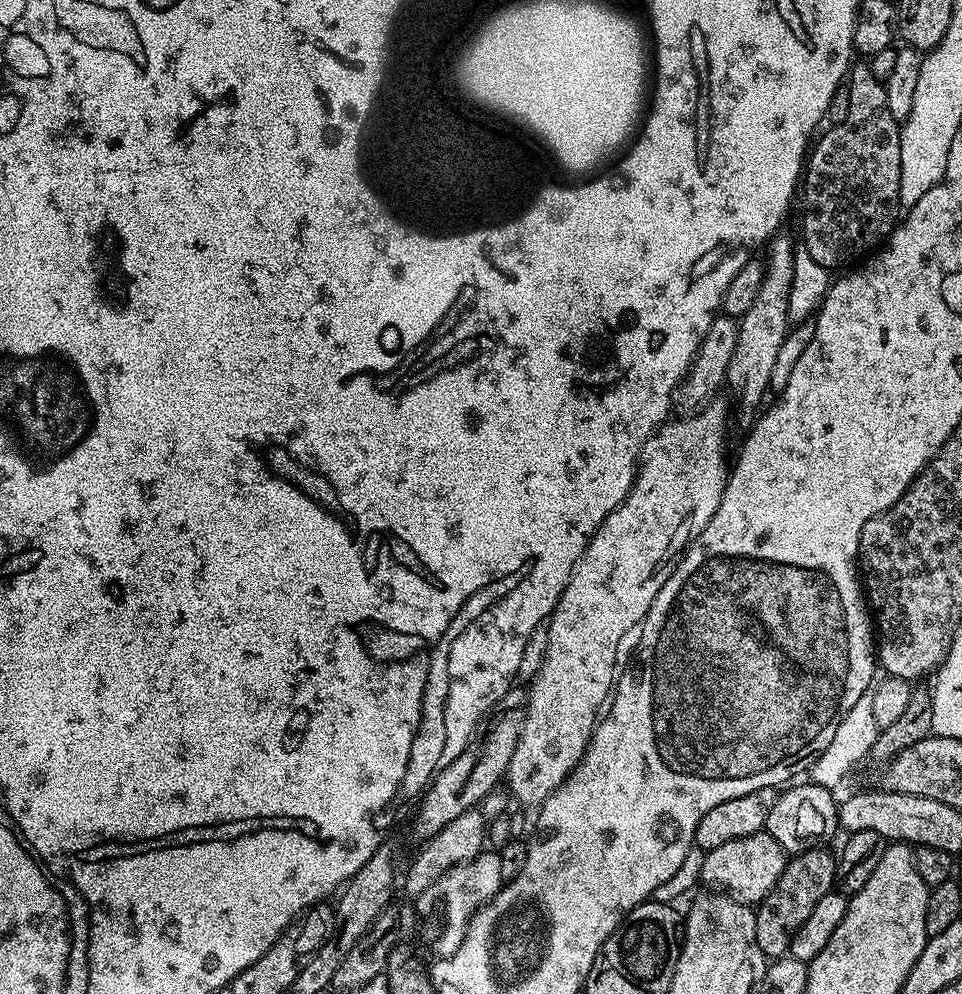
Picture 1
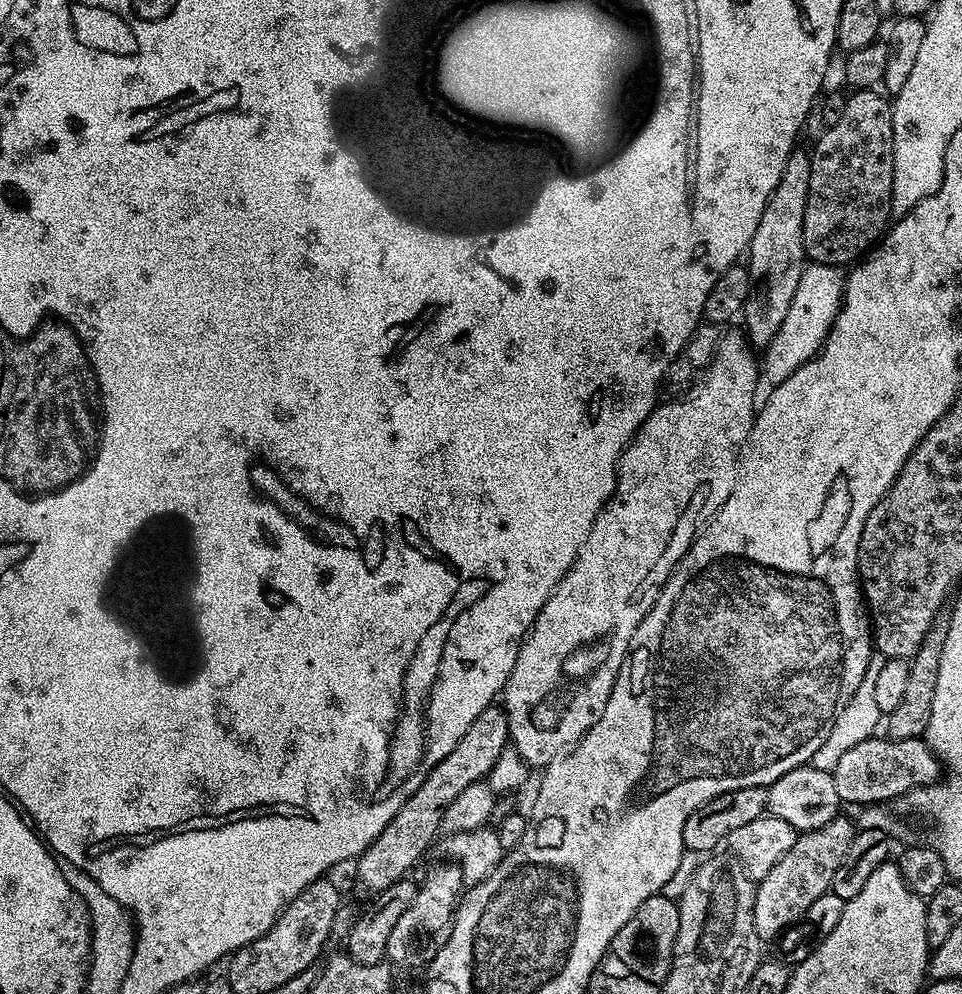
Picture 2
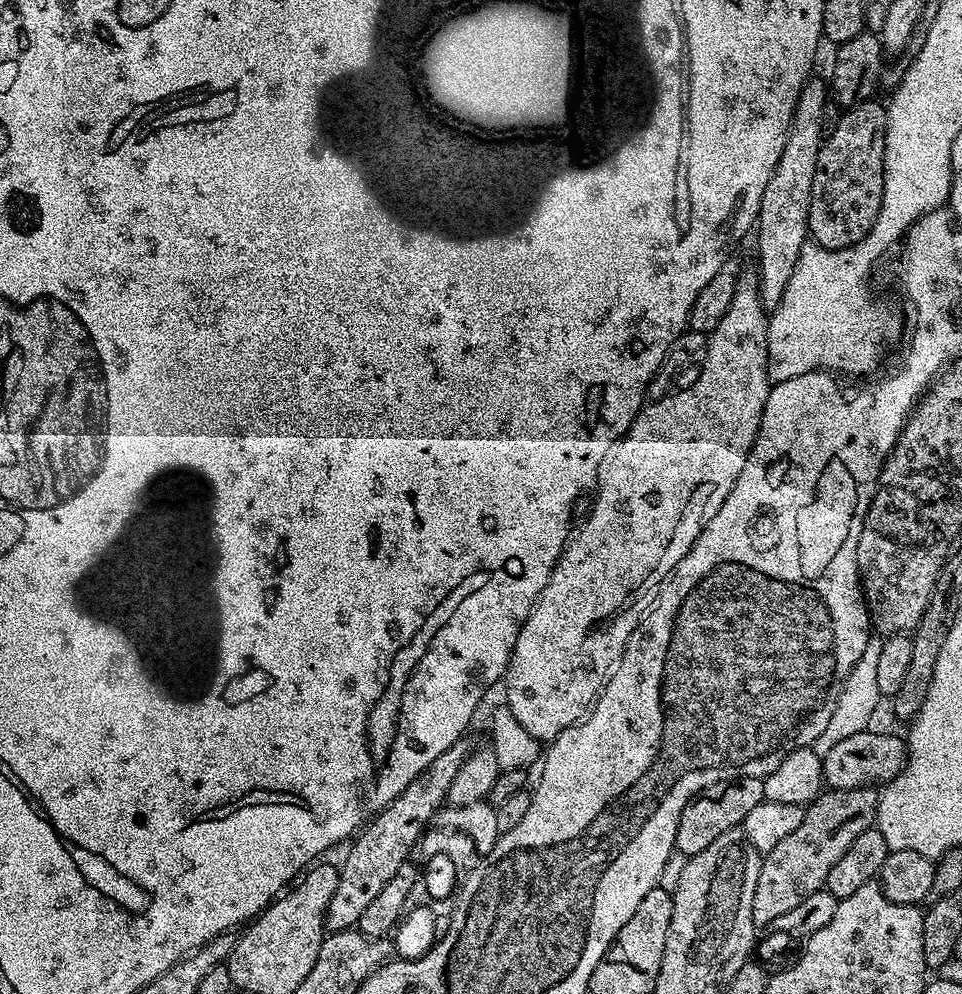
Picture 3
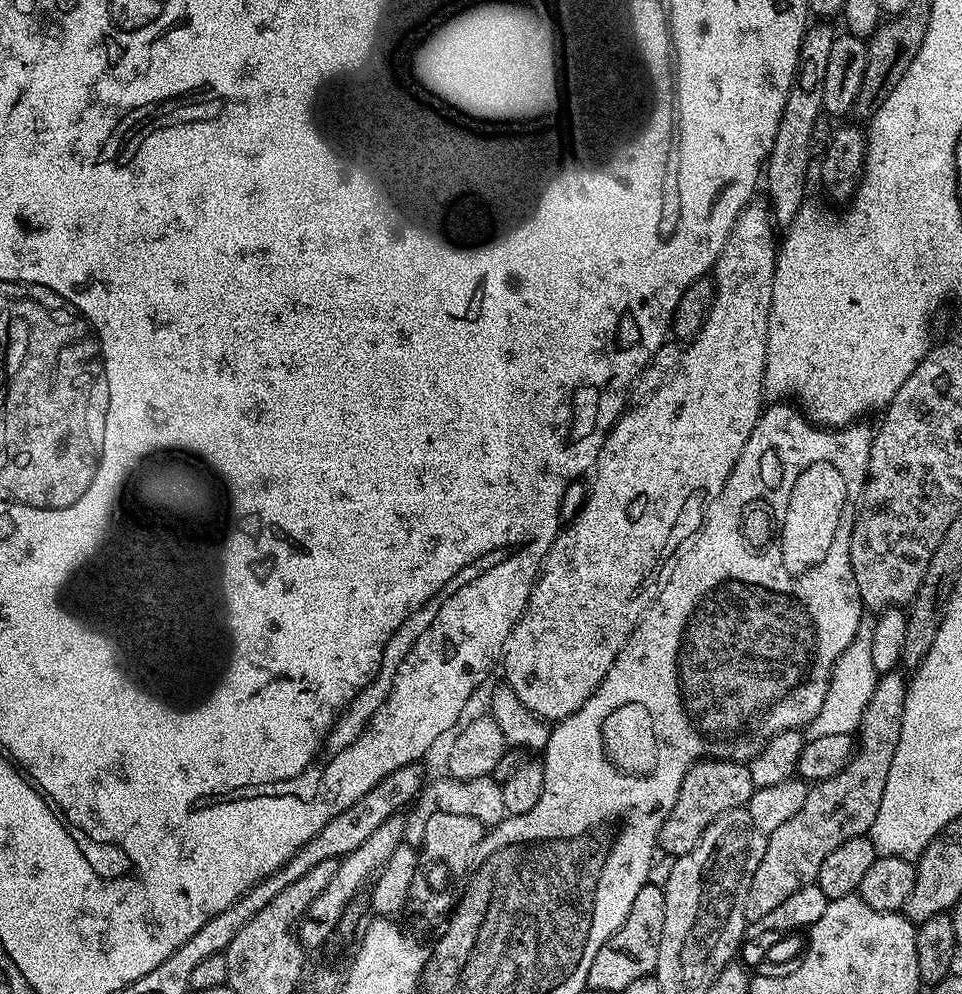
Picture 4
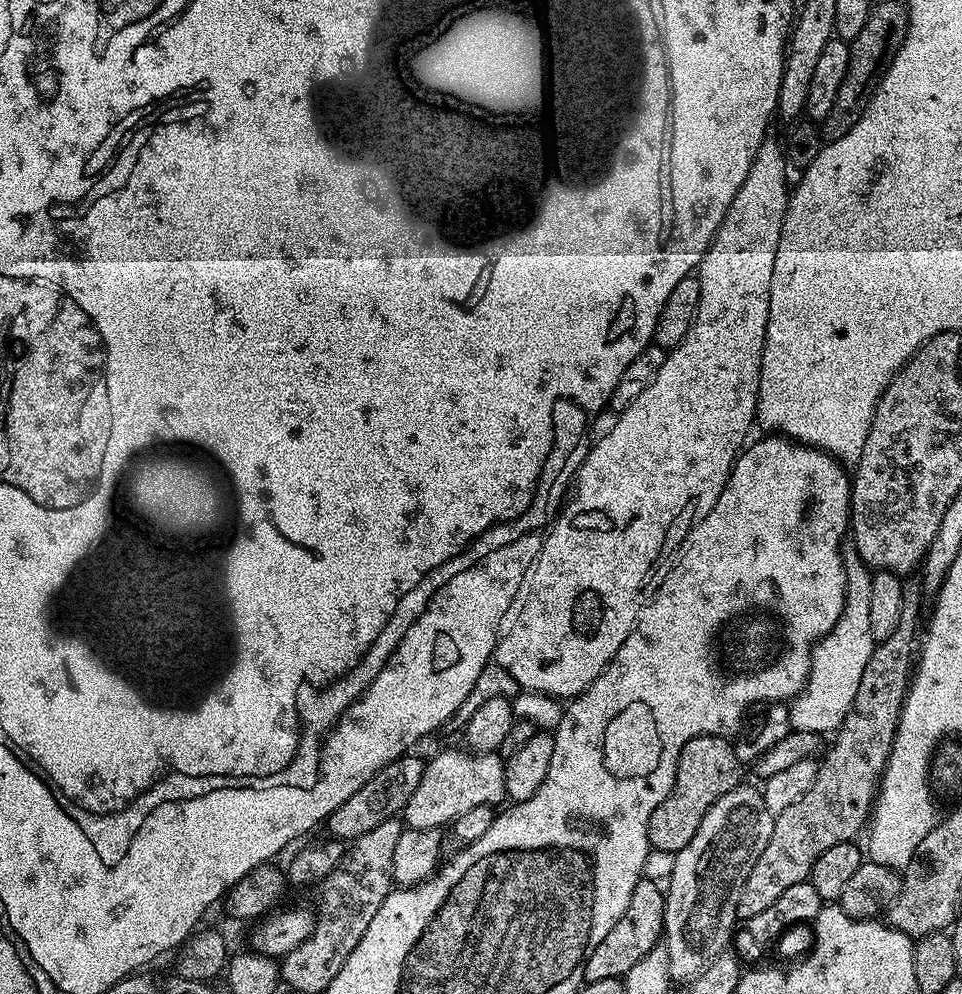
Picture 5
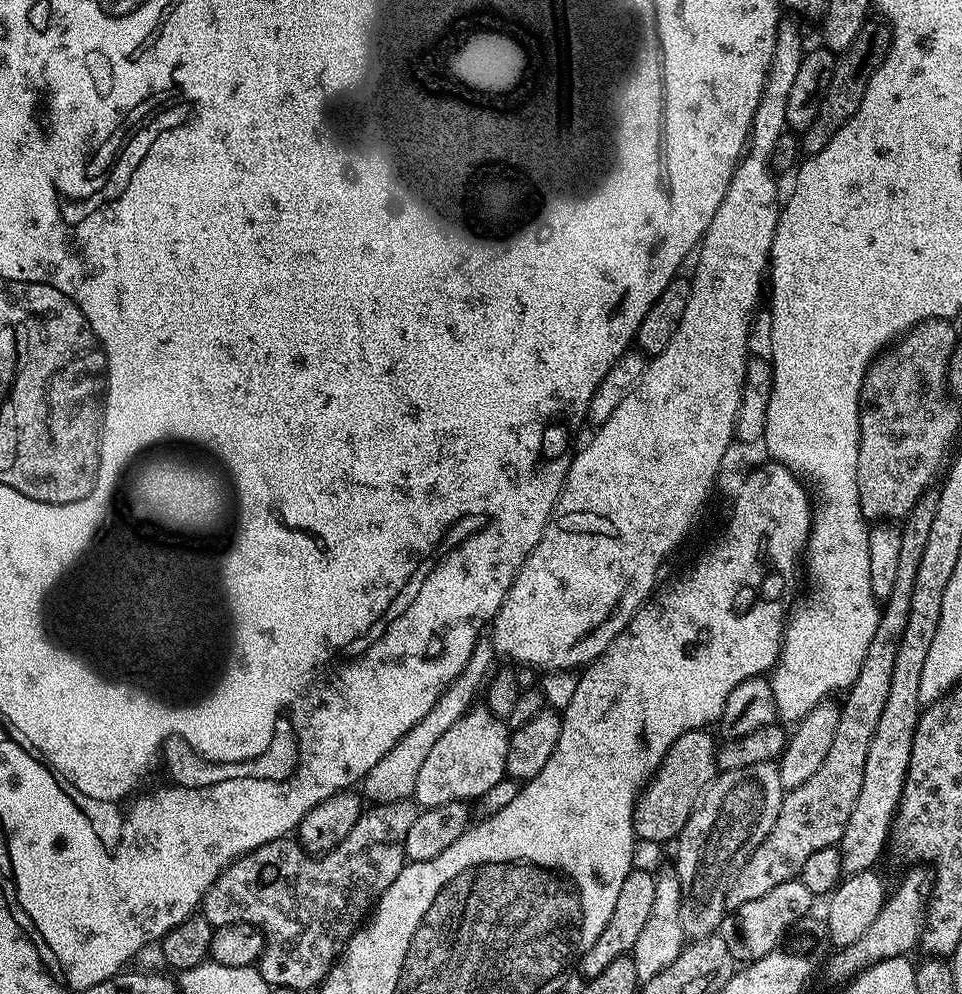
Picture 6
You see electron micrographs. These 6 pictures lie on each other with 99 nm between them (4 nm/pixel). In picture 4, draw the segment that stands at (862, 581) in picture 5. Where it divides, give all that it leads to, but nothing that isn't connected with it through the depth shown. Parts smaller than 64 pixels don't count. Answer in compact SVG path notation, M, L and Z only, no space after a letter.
M865 614L860 620L860 629L854 638L854 642L850 642L850 646L846 646L846 650L838 658L838 662L832 671L830 678L830 686L826 690L826 702L822 702L822 710L818 710L818 714L806 725L807 735L811 738L822 738L826 734L846 734L852 736L857 731L862 714L868 705L868 694L870 691L870 682L877 679L877 672L874 670L874 662L870 655L870 645L874 642L874 626L875 619L871 615Z

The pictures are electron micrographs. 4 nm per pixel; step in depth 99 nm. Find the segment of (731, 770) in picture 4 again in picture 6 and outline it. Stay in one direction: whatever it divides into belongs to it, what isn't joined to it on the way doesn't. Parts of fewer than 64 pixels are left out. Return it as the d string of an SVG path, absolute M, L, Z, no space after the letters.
M708 730L683 732L664 755L655 776L648 781L644 791L636 797L634 830L640 840L658 842L661 846L675 841L682 826L692 817L693 810L700 803L701 796L718 775L716 753L718 743Z

